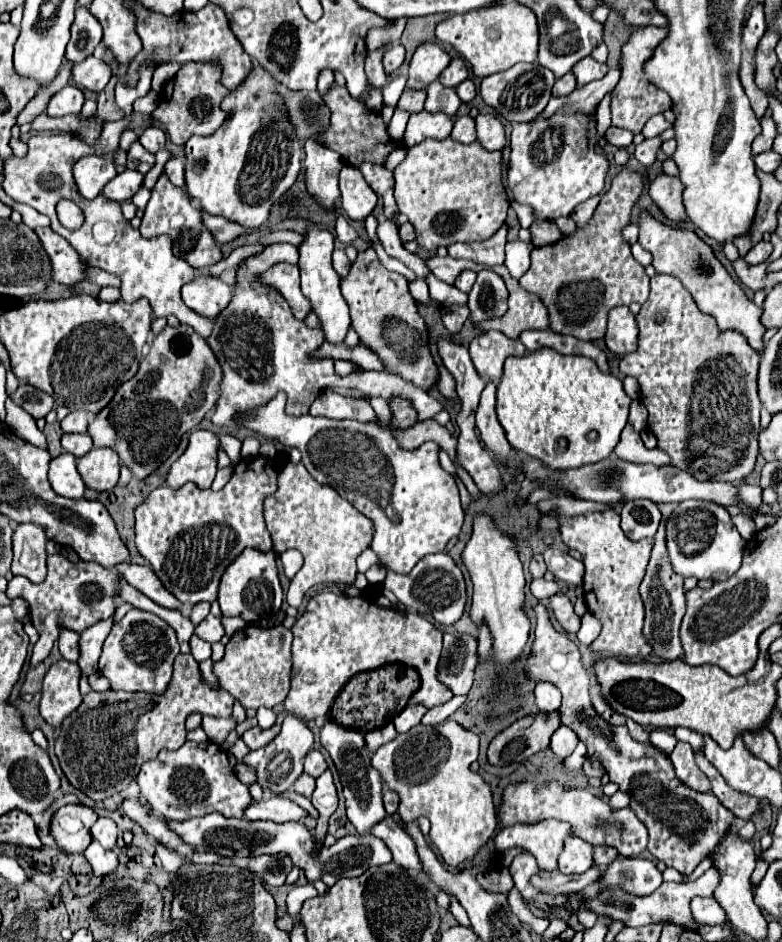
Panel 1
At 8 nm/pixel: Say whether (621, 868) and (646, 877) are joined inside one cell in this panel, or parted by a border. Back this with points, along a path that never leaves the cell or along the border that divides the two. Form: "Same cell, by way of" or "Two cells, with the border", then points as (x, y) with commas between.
Same cell, by way of (635, 867)

